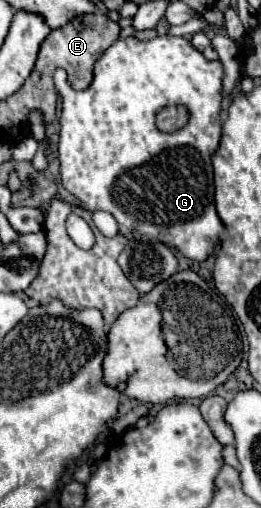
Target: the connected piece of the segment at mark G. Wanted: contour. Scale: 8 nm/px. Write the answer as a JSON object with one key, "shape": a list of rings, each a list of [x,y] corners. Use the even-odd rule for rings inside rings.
{"shape":[[[134,35],[126,39],[118,39],[114,45],[110,45],[102,57],[94,63],[94,81],[90,83],[88,89],[76,91],[68,85],[68,75],[64,69],[58,68],[54,71],[54,85],[61,99],[60,115],[60,143],[58,143],[58,161],[60,161],[60,177],[62,185],[66,191],[70,191],[74,197],[82,201],[82,207],[96,211],[108,211],[116,217],[120,227],[126,229],[136,229],[144,233],[148,239],[158,239],[160,243],[166,243],[174,249],[178,249],[184,257],[194,259],[194,261],[204,261],[208,255],[214,251],[220,231],[224,229],[216,207],[214,207],[214,181],[212,181],[212,155],[220,143],[220,131],[222,131],[222,121],[220,121],[220,101],[222,101],[222,77],[224,77],[224,67],[220,61],[208,61],[186,37],[174,37],[174,35],[158,35],[156,39],[150,41],[140,41]],[[168,105],[184,105],[190,113],[188,123],[174,131],[174,133],[162,133],[156,127],[156,113],[162,107]]]}

